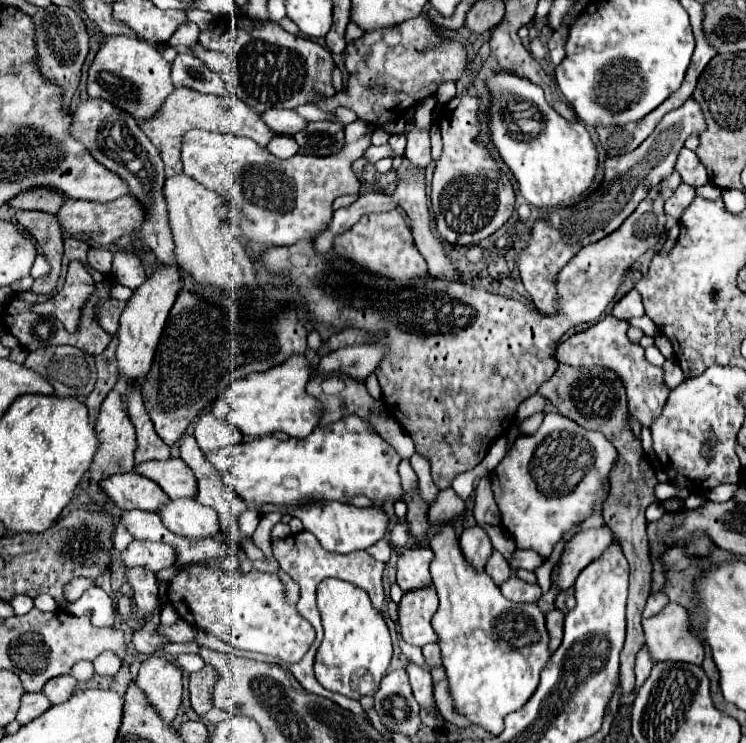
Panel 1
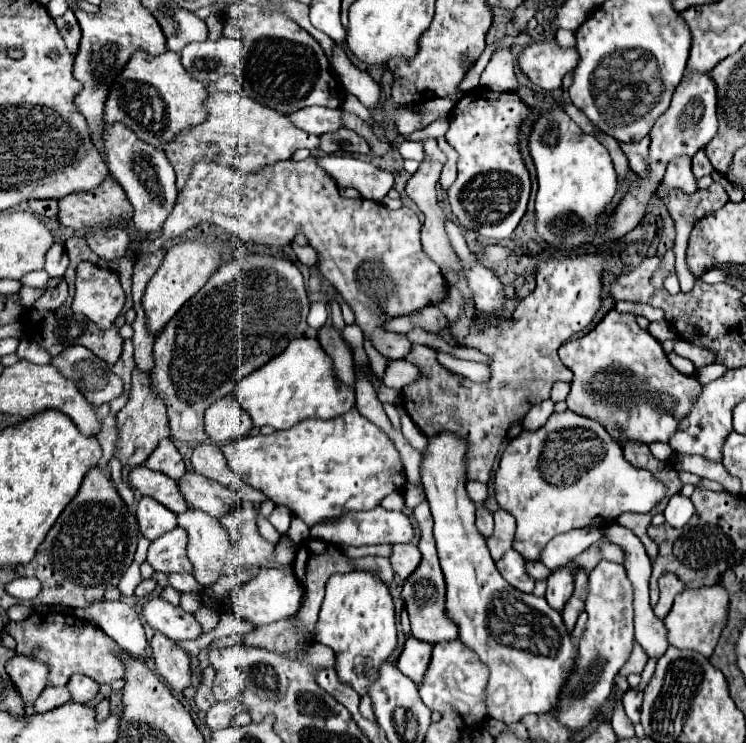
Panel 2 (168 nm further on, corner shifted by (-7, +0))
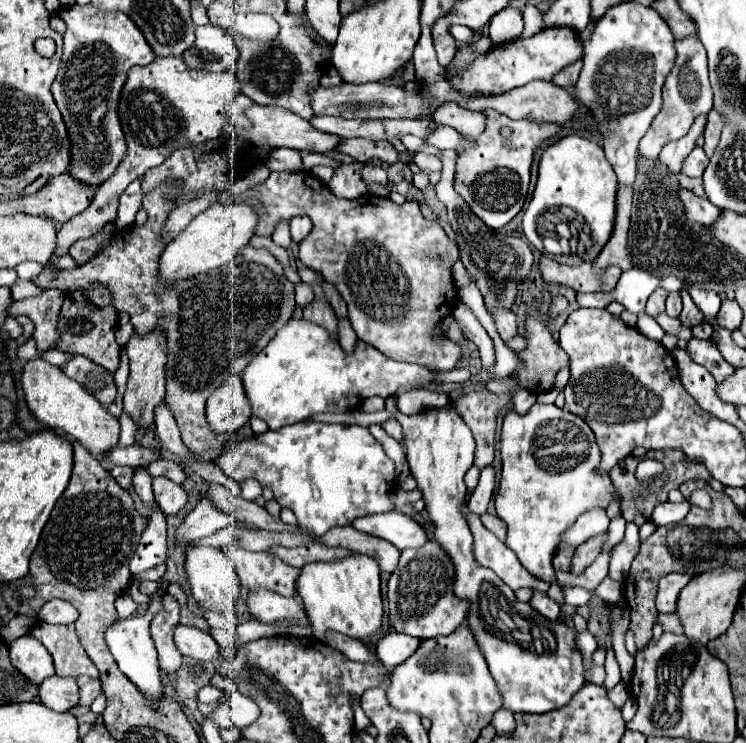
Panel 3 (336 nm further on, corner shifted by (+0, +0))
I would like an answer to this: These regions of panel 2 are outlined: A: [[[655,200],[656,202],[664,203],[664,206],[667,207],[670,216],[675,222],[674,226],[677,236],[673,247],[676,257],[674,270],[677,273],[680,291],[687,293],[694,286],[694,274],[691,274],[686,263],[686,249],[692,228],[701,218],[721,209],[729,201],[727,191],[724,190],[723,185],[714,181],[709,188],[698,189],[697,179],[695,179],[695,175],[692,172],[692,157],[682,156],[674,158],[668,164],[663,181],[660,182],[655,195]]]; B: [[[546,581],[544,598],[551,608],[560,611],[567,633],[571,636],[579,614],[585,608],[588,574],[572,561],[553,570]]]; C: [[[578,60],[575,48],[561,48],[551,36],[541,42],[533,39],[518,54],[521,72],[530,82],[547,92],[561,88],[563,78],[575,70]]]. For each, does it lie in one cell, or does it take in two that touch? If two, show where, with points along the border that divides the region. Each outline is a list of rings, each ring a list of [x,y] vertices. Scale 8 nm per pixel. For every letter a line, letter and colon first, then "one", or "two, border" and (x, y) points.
A: two, border (698, 189), (693, 193), (686, 193), (679, 188), (673, 188), (663, 200), (664, 202)
B: two, border (580, 567), (573, 576), (574, 586), (572, 593), (560, 611)
C: one

